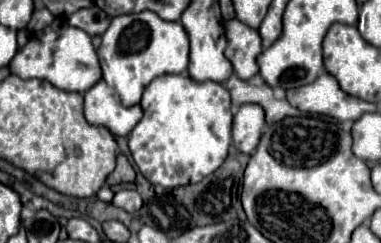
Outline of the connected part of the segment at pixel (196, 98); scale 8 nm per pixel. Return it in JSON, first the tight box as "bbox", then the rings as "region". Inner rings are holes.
{"bbox":[128,75,232,187],"region":[[[160,75],[156,77],[144,91],[140,107],[144,117],[128,135],[128,147],[132,153],[134,163],[138,165],[140,173],[154,185],[162,187],[178,187],[178,185],[192,185],[202,181],[206,175],[214,173],[226,159],[230,139],[232,139],[232,105],[230,93],[224,85],[206,81],[196,83],[190,77],[182,75]]]}

